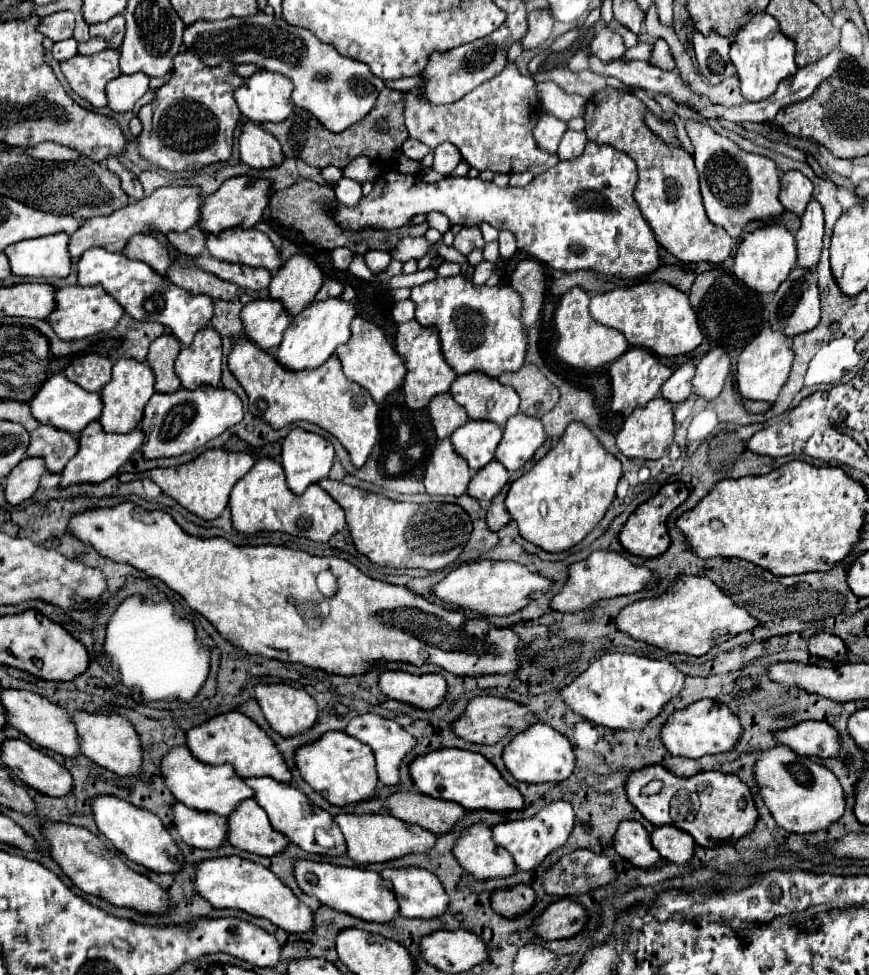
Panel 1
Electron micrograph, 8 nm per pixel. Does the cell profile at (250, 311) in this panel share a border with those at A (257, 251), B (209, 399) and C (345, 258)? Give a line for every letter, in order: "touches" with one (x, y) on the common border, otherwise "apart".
A: apart
B: apart
C: apart

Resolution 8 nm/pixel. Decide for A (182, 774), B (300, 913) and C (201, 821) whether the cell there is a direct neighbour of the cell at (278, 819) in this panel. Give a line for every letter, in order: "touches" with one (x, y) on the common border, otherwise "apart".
A: touches (250, 788)
B: apart
C: apart

